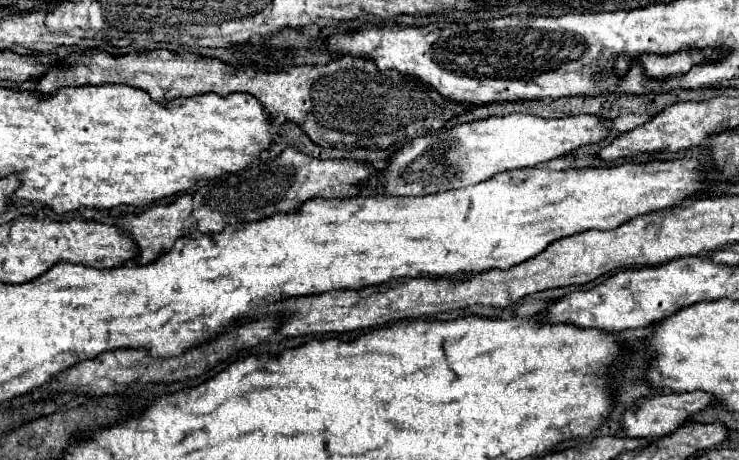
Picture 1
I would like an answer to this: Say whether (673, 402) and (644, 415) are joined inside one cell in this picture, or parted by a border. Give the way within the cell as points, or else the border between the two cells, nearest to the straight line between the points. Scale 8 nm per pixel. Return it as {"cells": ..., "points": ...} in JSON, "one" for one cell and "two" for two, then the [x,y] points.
{"cells":"one","points":[[673,401],[662,400]]}

